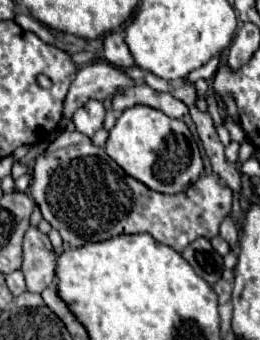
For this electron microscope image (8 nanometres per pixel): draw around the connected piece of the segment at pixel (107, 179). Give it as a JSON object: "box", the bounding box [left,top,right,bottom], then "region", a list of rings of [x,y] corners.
{"box":[31,130,233,252],"region":[[[63,130],[33,166],[31,196],[43,218],[71,248],[109,240],[121,234],[149,232],[157,242],[183,252],[195,238],[219,234],[221,220],[231,212],[233,190],[219,182],[217,174],[201,174],[185,192],[161,194],[125,174],[107,152],[77,130]]]}

